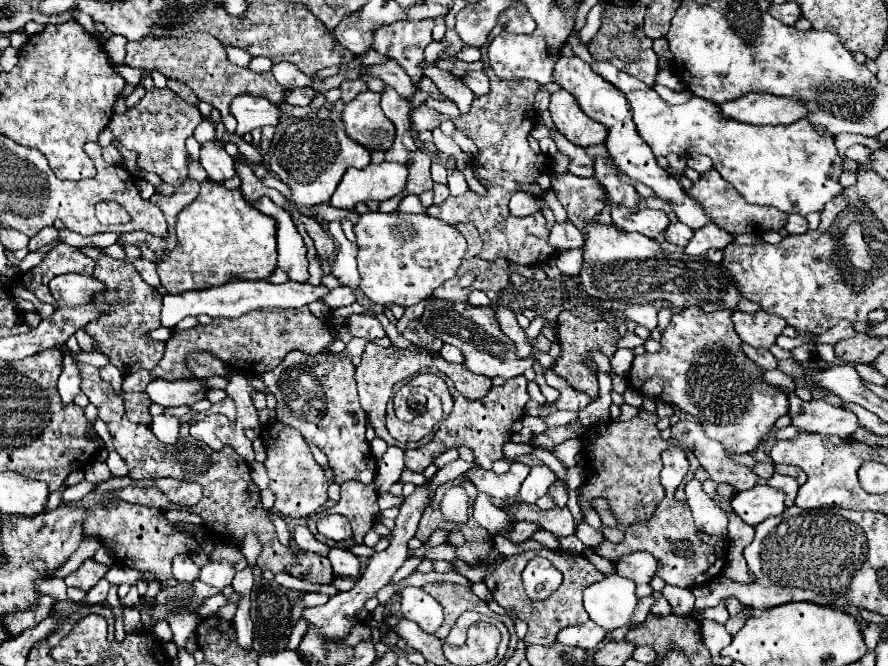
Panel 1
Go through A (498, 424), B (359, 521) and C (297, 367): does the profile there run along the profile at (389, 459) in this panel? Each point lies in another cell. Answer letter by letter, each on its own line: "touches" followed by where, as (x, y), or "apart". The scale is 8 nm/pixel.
A: touches (403, 458)
B: touches (375, 489)
C: touches (375, 471)

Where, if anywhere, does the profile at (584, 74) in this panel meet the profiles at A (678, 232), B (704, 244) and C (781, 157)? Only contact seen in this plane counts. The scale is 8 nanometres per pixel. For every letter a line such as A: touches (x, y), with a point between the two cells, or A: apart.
A: touches (685, 225)
B: touches (703, 226)
C: touches (628, 106)

